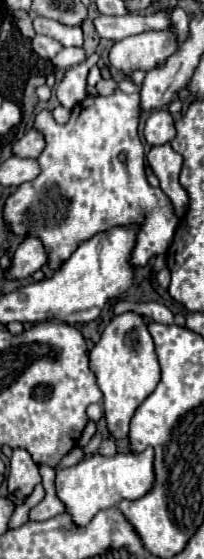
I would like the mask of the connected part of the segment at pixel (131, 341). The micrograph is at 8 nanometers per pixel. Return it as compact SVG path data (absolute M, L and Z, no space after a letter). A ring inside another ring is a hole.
M137 312L113 316L101 334L101 340L93 346L89 364L97 378L97 386L103 392L103 408L109 432L115 438L127 438L133 412L155 390L159 382L159 362L153 340L147 332L145 318Z

